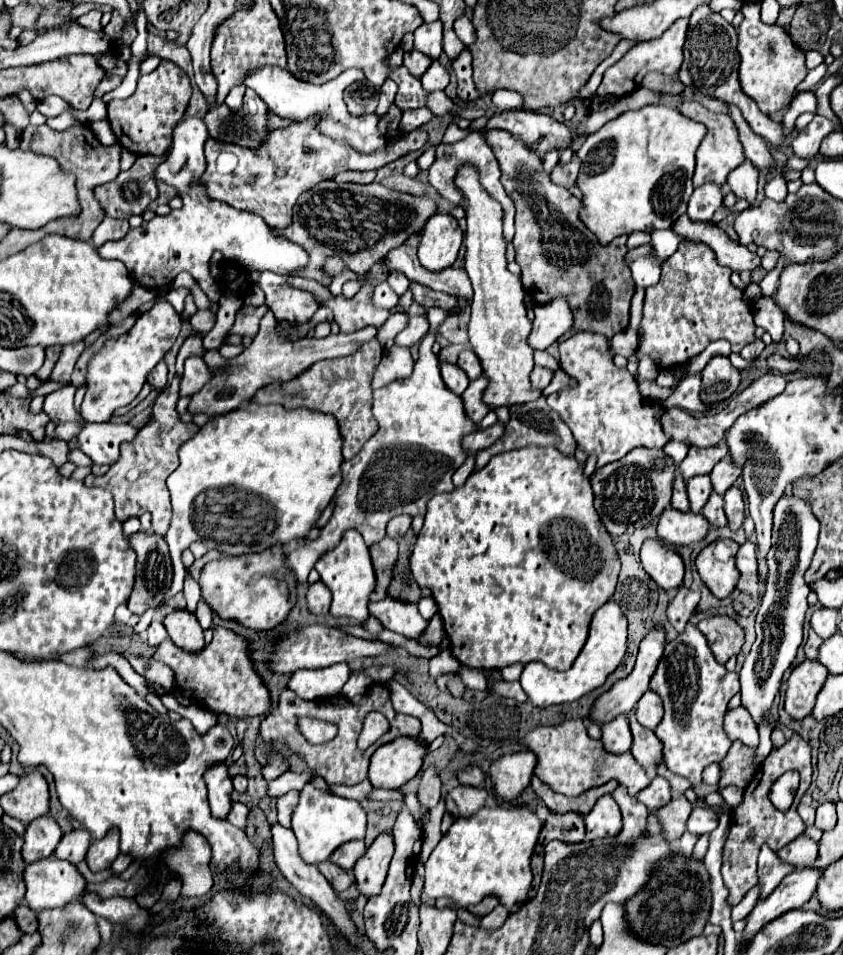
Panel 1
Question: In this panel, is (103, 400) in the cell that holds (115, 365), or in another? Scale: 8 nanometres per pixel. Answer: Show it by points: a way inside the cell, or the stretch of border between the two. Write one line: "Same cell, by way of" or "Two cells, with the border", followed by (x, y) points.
Same cell, by way of (108, 383)

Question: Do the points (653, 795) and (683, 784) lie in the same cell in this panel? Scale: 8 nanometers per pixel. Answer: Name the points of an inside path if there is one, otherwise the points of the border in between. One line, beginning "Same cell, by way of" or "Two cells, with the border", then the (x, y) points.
Two cells, with the border (654, 775), (664, 777), (669, 782), (673, 795)

